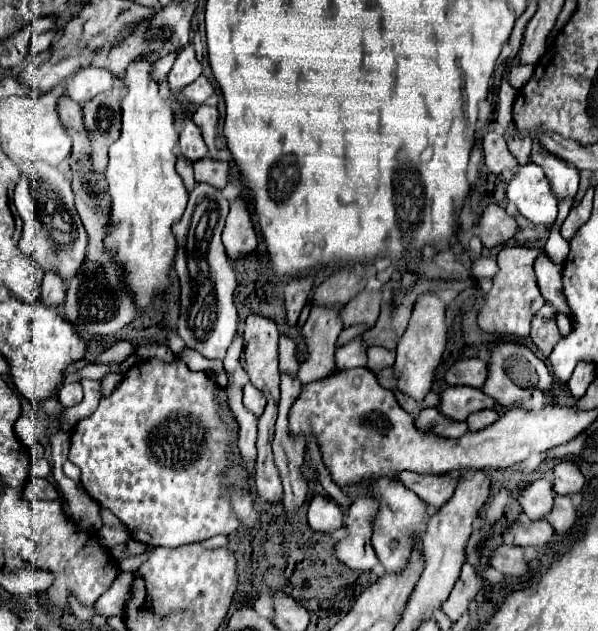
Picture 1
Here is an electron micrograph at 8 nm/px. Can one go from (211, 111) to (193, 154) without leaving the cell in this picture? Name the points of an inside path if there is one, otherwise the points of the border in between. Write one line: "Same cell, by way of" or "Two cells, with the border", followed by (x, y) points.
Two cells, with the border (189, 115), (191, 120), (201, 129), (201, 134), (208, 149)

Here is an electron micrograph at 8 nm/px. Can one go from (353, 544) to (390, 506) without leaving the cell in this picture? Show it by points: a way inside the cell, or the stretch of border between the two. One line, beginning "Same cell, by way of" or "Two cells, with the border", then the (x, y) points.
Two cells, with the border (369, 494), (370, 497), (376, 498), (380, 502), (378, 516), (375, 516), (374, 521), (374, 534), (372, 535), (373, 548), (380, 563)

